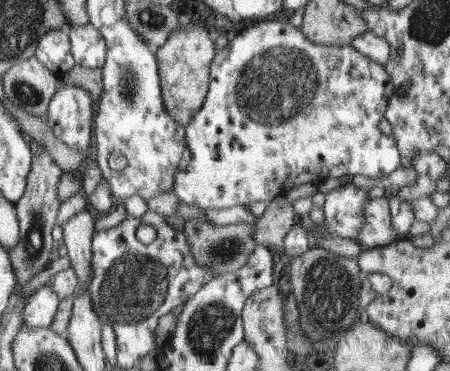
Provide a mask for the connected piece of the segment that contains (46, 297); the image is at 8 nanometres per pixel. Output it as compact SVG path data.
M45 285L29 296L29 300L21 312L23 323L40 328L50 326L56 316L56 310L58 310L59 296L56 294L55 290Z

